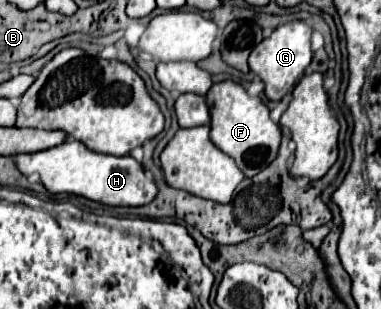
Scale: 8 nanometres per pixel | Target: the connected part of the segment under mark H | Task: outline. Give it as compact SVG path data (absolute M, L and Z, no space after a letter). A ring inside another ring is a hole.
M70 139L62 145L56 145L46 151L18 155L16 157L18 169L28 177L32 173L40 175L40 181L50 193L72 193L82 195L86 199L104 203L104 205L130 205L140 207L148 205L158 195L158 185L154 179L148 179L144 167L130 155L116 157L104 155L98 151L88 149L76 139Z

